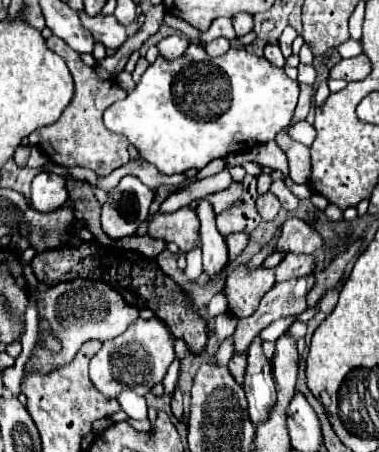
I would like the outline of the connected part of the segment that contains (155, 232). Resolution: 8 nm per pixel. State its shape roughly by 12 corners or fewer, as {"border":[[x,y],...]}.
{"border":[[190,207],[154,213],[148,235],[174,241],[182,253],[198,241]]}

